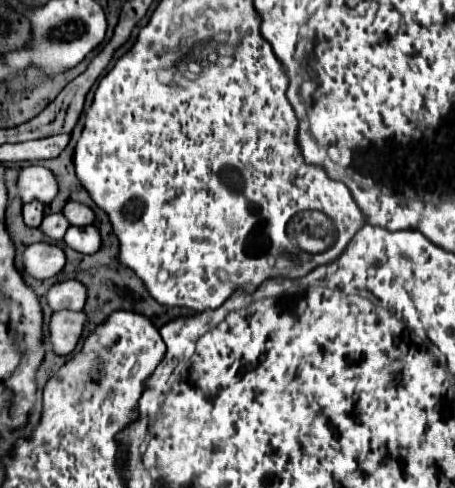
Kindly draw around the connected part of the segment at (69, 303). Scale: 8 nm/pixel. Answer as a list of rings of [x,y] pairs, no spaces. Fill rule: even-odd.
[[[64,280],[50,288],[48,292],[48,304],[56,310],[82,310],[86,304],[86,288],[82,282],[76,280]]]

